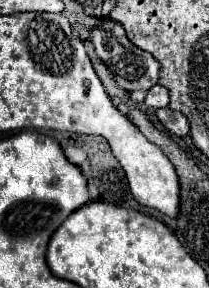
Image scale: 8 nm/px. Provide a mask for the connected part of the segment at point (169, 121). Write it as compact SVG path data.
M165 107L165 109L157 109L155 115L157 115L159 123L161 123L169 133L173 133L173 135L177 135L177 137L183 137L183 135L189 133L189 121L187 121L187 117L185 117L183 113L171 111L171 109Z

